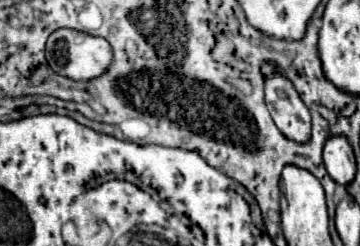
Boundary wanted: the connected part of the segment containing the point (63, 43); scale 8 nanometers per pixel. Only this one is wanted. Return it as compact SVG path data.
M60 28L60 30L52 32L48 38L46 58L48 58L50 68L62 76L68 76L72 80L92 80L108 68L108 64L112 60L112 48L104 38L90 36L86 32L78 32L78 30L70 30L70 28Z

